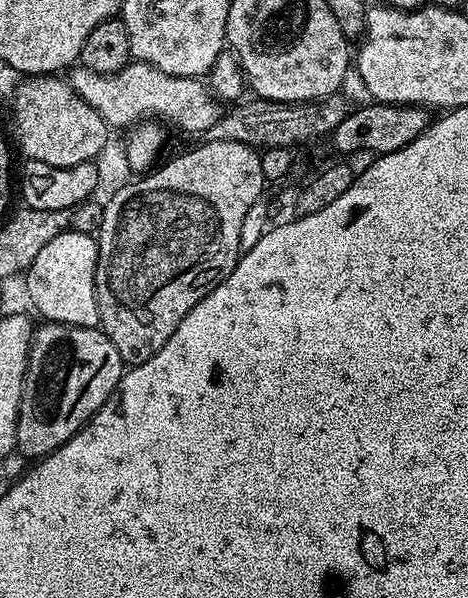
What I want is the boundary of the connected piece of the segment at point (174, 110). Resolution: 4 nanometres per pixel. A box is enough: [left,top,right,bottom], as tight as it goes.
[69,61,221,136]

